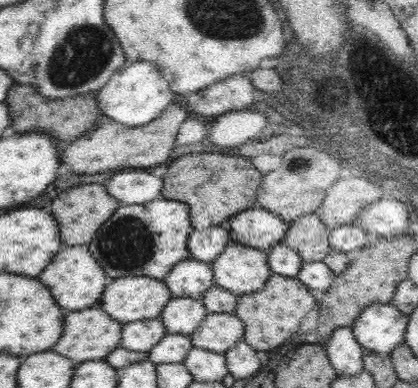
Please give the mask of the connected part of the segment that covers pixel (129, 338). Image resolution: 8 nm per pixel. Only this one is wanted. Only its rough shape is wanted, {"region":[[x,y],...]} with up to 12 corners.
{"region":[[160,317],[123,324],[119,347],[150,351],[167,329]]}

